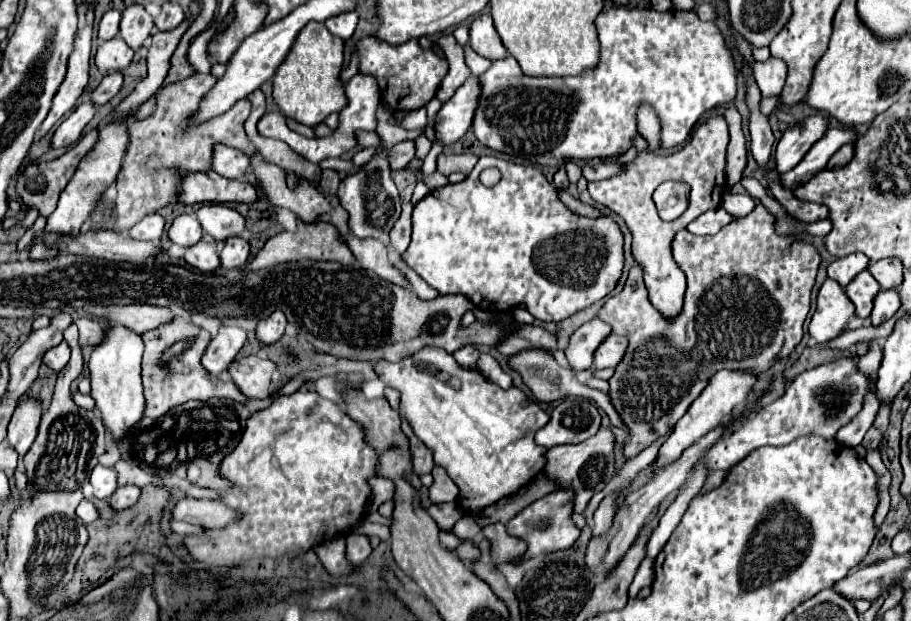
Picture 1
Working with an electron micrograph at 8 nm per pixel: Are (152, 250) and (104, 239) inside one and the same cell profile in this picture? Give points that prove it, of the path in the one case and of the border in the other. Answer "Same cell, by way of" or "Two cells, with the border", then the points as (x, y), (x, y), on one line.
Same cell, by way of (126, 249)

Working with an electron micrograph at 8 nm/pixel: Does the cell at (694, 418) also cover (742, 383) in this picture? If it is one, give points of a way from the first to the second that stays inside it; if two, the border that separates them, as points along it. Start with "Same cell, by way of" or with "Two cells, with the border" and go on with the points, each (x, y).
Same cell, by way of (697, 420), (728, 386)

